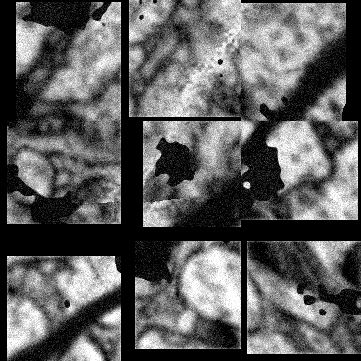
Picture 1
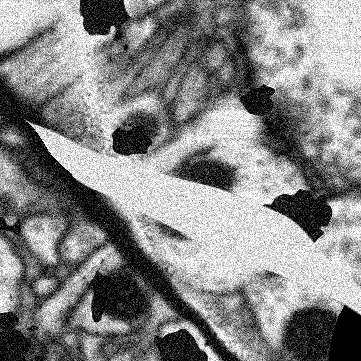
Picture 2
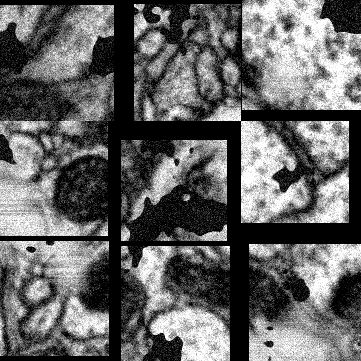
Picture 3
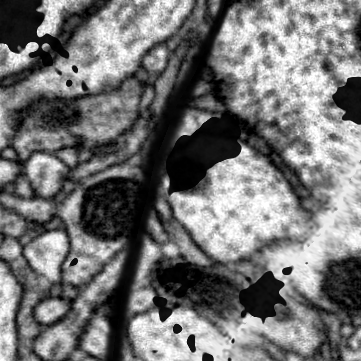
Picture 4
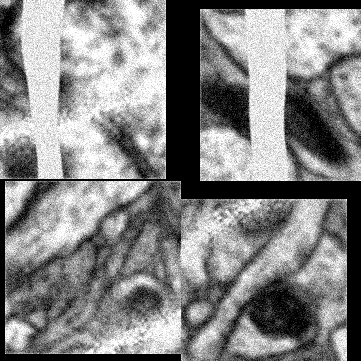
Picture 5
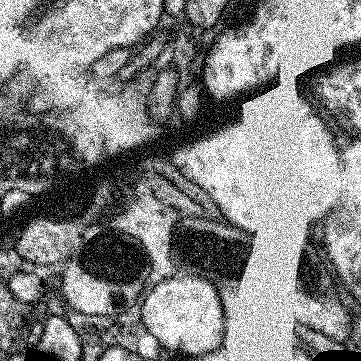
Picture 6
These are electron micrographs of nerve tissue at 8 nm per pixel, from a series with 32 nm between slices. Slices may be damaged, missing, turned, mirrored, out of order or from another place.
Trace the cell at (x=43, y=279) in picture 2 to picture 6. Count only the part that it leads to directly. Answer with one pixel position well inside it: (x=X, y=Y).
(x=26, y=288)

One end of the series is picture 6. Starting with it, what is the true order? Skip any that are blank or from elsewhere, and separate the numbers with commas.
6, 1, 3, 4, 5, 2

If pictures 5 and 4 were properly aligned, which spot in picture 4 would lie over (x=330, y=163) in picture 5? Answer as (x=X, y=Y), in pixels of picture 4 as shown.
(x=276, y=325)

